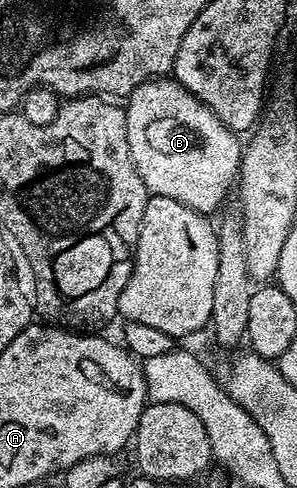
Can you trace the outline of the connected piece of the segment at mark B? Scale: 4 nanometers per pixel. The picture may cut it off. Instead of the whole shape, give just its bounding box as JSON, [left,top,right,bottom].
[125,78,241,214]

